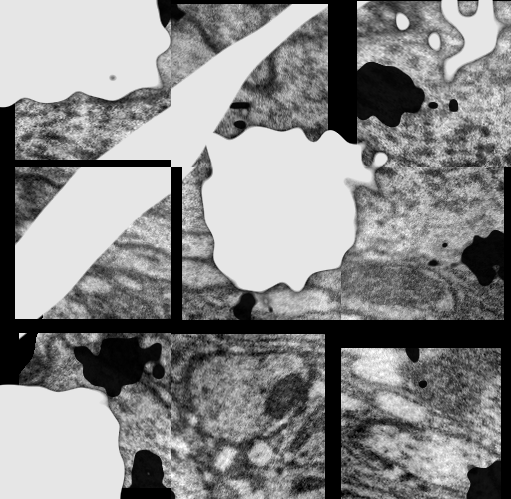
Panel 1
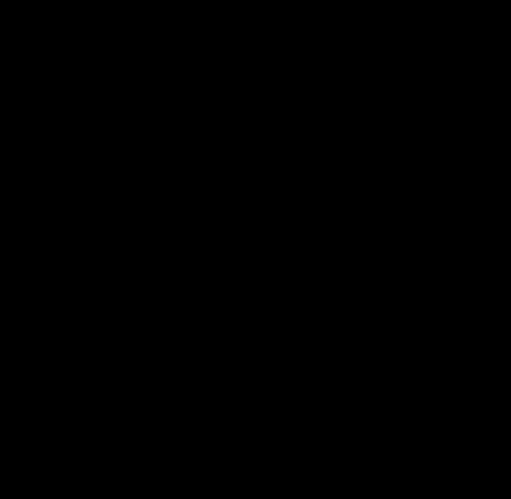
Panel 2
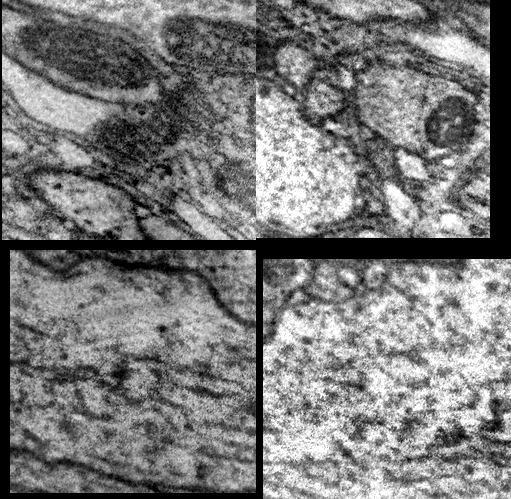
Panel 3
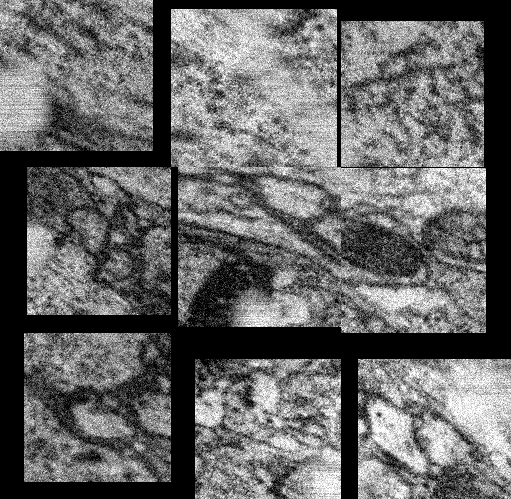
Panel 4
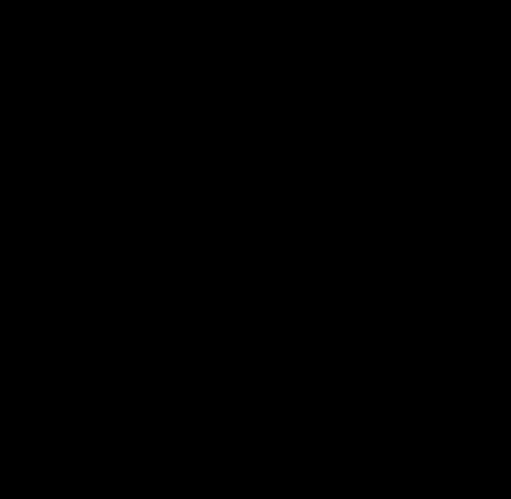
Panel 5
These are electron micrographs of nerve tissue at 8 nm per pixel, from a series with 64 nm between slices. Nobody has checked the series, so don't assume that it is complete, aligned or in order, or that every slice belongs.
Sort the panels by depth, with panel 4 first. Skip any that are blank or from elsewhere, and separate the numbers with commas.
4, 3, 1

